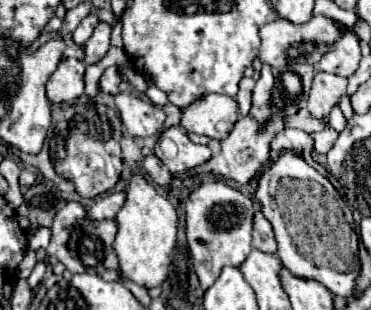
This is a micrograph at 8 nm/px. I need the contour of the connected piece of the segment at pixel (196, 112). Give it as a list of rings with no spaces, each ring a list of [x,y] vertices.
[[[206,94],[182,110],[182,126],[188,132],[224,140],[238,120],[238,102],[232,96]]]

